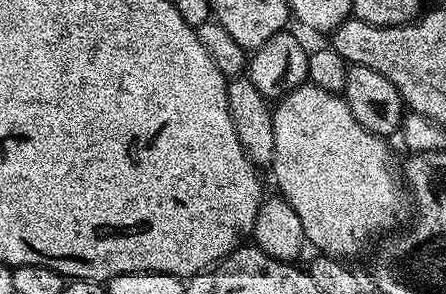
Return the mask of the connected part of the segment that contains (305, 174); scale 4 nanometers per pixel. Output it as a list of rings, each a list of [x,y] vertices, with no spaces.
[[[305,82],[275,105],[272,121],[274,154],[270,171],[276,175],[279,195],[300,217],[307,243],[311,247],[313,244],[317,253],[337,258],[356,256],[371,242],[376,228],[396,230],[409,223],[414,212],[414,200],[405,181],[392,173],[389,141],[363,128],[358,118],[350,114],[350,106],[344,101],[343,95],[327,92]]]

